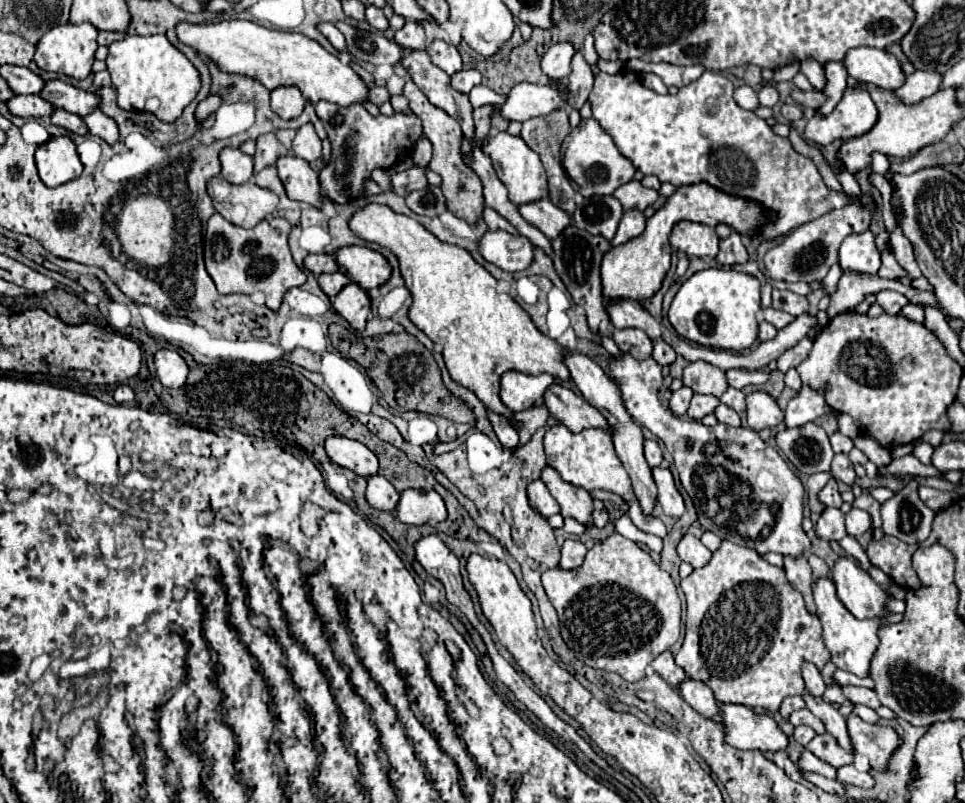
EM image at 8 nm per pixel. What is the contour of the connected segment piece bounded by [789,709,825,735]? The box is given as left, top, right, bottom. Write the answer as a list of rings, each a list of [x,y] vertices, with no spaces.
[[[801,709],[801,711],[795,711],[789,721],[797,727],[797,725],[809,725],[811,729],[815,729],[815,733],[825,733],[825,725],[821,723],[821,719],[817,719],[809,709]]]

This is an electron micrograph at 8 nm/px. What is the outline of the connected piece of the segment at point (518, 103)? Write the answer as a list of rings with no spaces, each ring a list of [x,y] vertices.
[[[519,83],[515,85],[501,105],[493,107],[493,115],[501,115],[507,121],[527,121],[531,117],[549,115],[553,109],[565,105],[561,91],[547,85]]]

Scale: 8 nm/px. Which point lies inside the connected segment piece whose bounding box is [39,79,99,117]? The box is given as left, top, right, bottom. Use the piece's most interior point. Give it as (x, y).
(61, 94)

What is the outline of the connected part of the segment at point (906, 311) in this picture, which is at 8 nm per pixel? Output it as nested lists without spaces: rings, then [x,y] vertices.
[[[907,303],[907,305],[899,311],[899,317],[905,317],[905,319],[915,321],[915,323],[925,323],[925,309],[923,309],[921,305]]]

